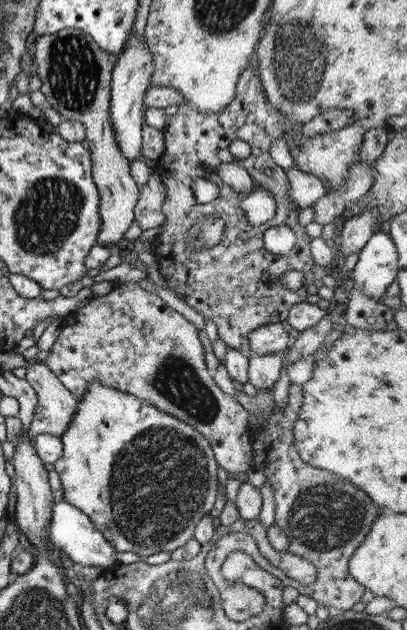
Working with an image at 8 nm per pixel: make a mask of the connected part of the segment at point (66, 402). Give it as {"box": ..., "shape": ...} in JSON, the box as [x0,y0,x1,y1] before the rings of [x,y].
{"box":[24,363,78,437],"shape":[[[43,363],[26,364],[24,379],[34,389],[37,406],[29,424],[28,437],[49,434],[59,437],[73,419],[78,400]]]}

